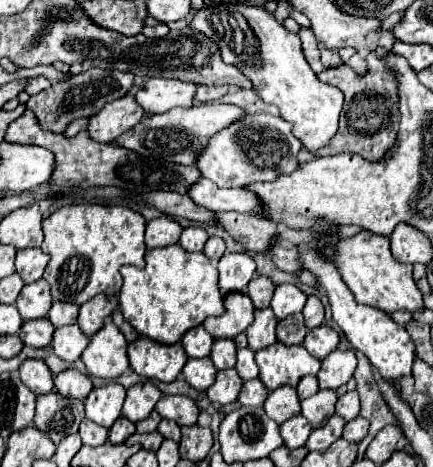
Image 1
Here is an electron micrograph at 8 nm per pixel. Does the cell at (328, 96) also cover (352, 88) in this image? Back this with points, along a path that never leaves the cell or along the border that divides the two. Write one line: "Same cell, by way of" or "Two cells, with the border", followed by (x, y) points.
Two cells, with the border (318, 150), (327, 146), (327, 143), (330, 143), (335, 133), (337, 133), (339, 117), (344, 105), (343, 92), (335, 86), (319, 81), (318, 74)

